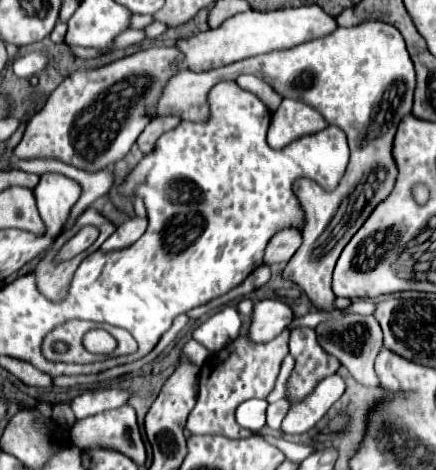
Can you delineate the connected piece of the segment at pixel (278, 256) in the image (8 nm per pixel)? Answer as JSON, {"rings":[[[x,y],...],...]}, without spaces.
{"rings":[[[369,21],[369,23],[357,25],[357,27],[349,27],[349,29],[339,27],[335,33],[331,33],[323,39],[307,41],[307,43],[301,43],[301,45],[291,47],[291,49],[271,51],[271,53],[265,53],[265,55],[259,55],[253,59],[235,61],[227,67],[219,67],[219,69],[213,69],[209,73],[215,75],[215,83],[235,81],[241,73],[253,73],[259,79],[263,79],[265,83],[269,83],[273,87],[273,91],[279,93],[281,97],[299,99],[299,101],[311,105],[313,109],[319,109],[319,113],[323,113],[323,119],[329,125],[337,125],[345,131],[345,135],[349,139],[351,161],[349,161],[347,171],[345,171],[343,179],[339,181],[337,189],[323,191],[311,179],[297,179],[293,183],[295,197],[297,197],[299,207],[303,211],[303,223],[305,223],[301,229],[303,245],[301,245],[301,233],[297,229],[283,229],[267,243],[267,251],[265,251],[265,263],[267,265],[287,263],[297,251],[299,253],[299,273],[295,273],[295,285],[299,285],[305,291],[305,295],[309,297],[313,307],[317,307],[319,311],[323,311],[323,313],[341,311],[335,307],[335,295],[331,291],[333,267],[335,267],[343,247],[357,233],[357,229],[365,223],[365,219],[371,215],[375,205],[379,201],[383,201],[393,189],[395,175],[397,175],[395,159],[391,155],[393,137],[395,137],[395,131],[397,131],[401,117],[409,115],[411,105],[413,105],[415,71],[413,71],[413,61],[405,49],[405,41],[403,41],[401,33],[393,25],[387,25],[383,21]]]}

